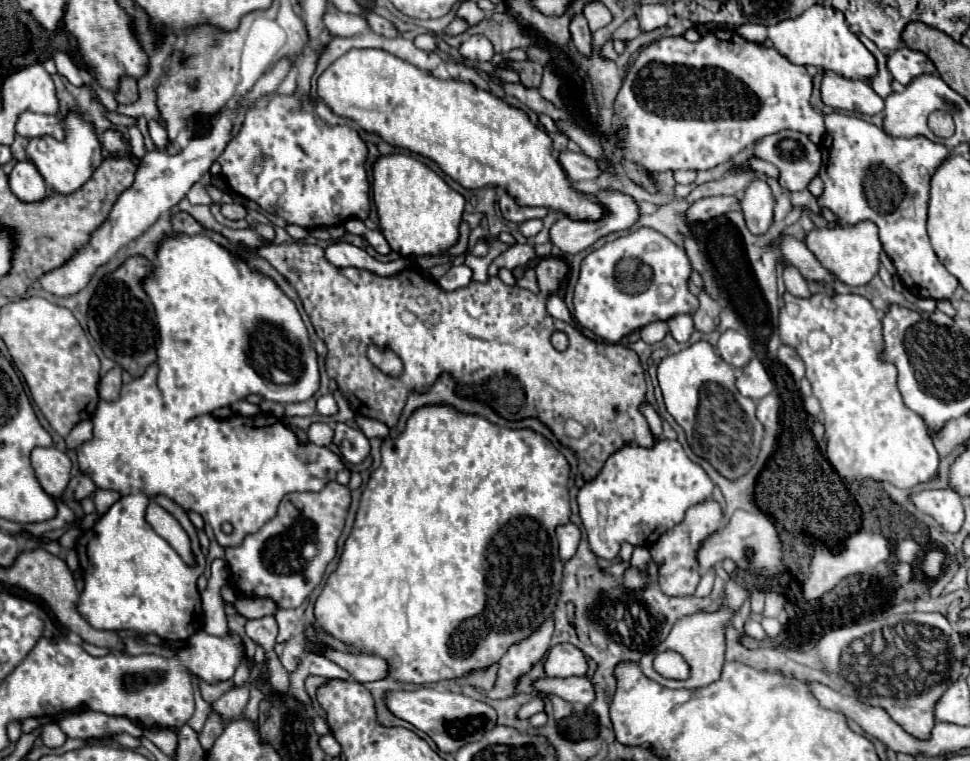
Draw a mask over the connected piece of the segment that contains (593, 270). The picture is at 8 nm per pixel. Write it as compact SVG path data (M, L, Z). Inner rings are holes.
M640 227L584 257L572 299L574 319L604 341L618 343L622 337L648 323L668 321L678 313L692 315L698 309L698 297L688 291L686 281L690 273L692 265L684 249L674 245L662 233ZM634 259L642 269L652 269L648 285L646 271L634 271Z

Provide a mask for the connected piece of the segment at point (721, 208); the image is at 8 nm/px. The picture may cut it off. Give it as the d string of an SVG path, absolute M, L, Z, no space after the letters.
M706 197L706 199L698 199L694 201L688 211L686 211L686 221L696 223L696 221L710 221L718 215L724 215L732 209L732 205L736 203L734 197Z

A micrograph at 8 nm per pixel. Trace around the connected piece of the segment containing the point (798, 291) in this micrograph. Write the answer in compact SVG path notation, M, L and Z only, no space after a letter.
M788 265L784 269L784 285L786 285L786 291L794 297L800 297L800 299L806 299L810 297L810 291L808 291L808 285L804 281L804 277L798 273L796 267Z

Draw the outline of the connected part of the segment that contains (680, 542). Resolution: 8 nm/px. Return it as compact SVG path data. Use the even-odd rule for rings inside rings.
M706 499L706 503L698 503L698 505L690 507L690 511L686 511L686 519L682 523L678 523L676 527L668 529L666 533L662 533L660 539L650 547L654 561L662 563L660 575L658 575L658 585L666 595L676 595L676 597L694 595L698 581L700 581L700 567L696 561L696 551L708 535L712 535L714 531L720 529L720 525L722 525L720 505L714 499Z

